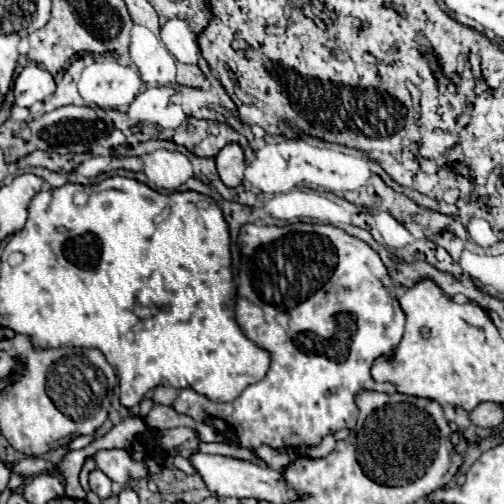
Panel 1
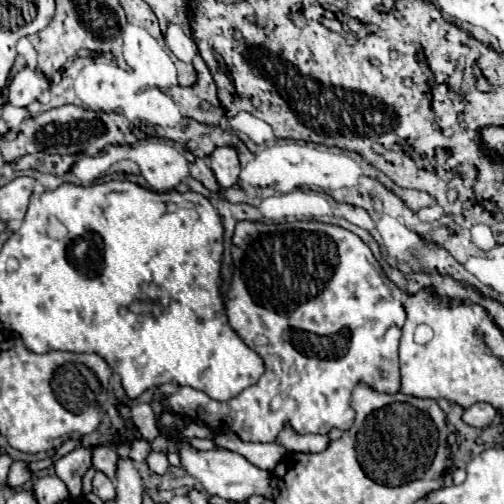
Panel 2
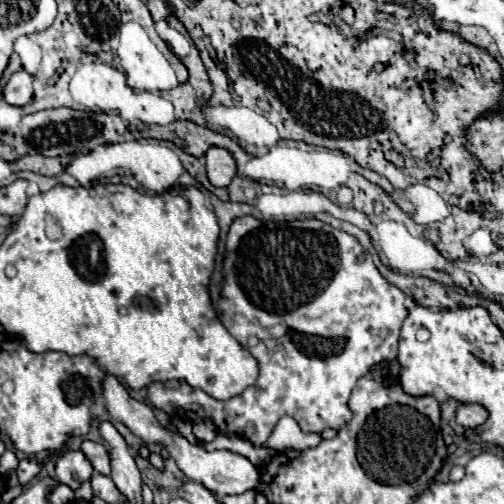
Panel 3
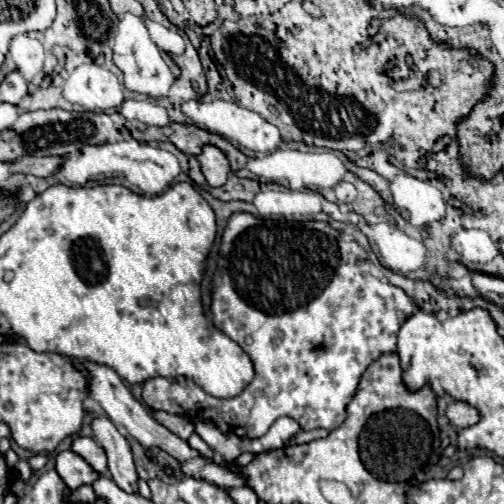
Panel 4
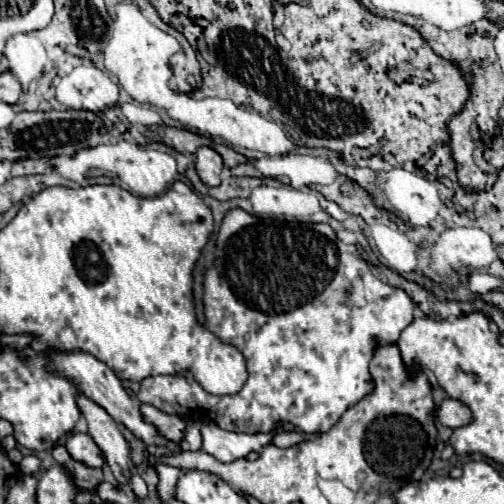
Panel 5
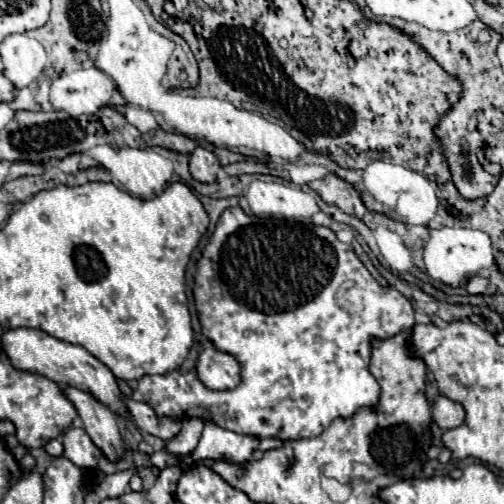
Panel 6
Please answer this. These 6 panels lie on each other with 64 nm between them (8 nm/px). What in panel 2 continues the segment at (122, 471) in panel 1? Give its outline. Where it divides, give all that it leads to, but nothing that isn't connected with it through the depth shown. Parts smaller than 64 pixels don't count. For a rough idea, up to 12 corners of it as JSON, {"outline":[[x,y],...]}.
{"outline":[[92,446],[92,464],[108,478],[116,476],[118,452]]}

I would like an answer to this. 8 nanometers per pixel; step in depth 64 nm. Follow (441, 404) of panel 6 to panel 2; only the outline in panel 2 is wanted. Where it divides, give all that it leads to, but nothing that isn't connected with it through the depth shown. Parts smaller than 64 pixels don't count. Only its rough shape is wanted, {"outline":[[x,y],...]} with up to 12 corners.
{"outline":[[484,402],[466,408],[462,420],[474,428],[486,428],[496,410]]}

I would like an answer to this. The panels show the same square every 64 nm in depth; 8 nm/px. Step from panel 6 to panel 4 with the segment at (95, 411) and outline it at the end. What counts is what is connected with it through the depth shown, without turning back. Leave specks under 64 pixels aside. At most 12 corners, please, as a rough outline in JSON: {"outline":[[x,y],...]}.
{"outline":[[94,416],[94,440],[108,456],[112,480],[138,492],[138,474],[126,438],[108,416]]}

